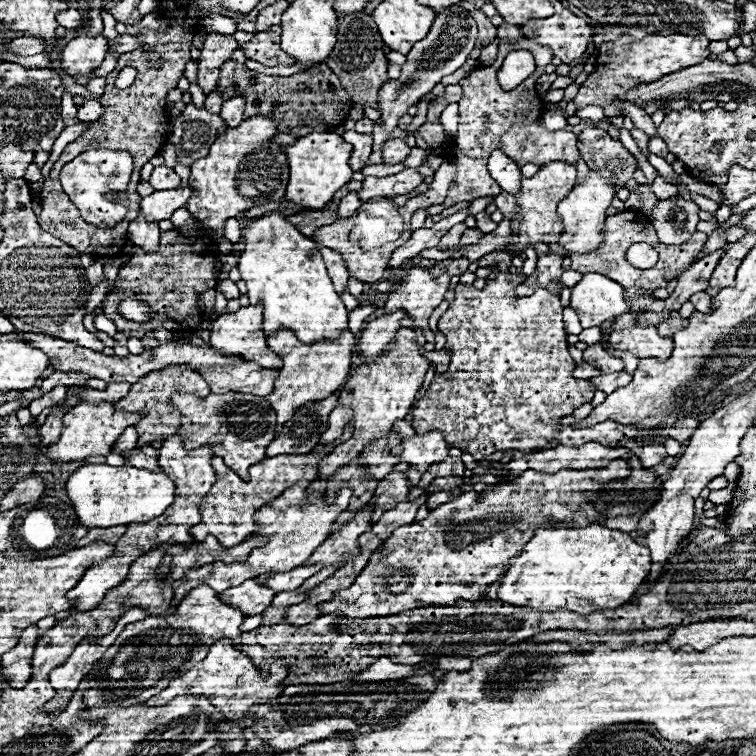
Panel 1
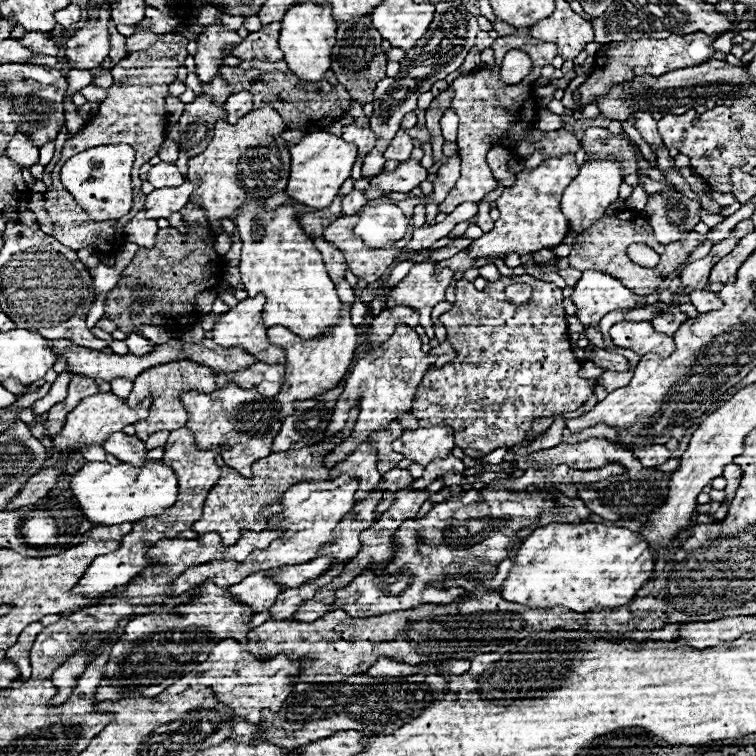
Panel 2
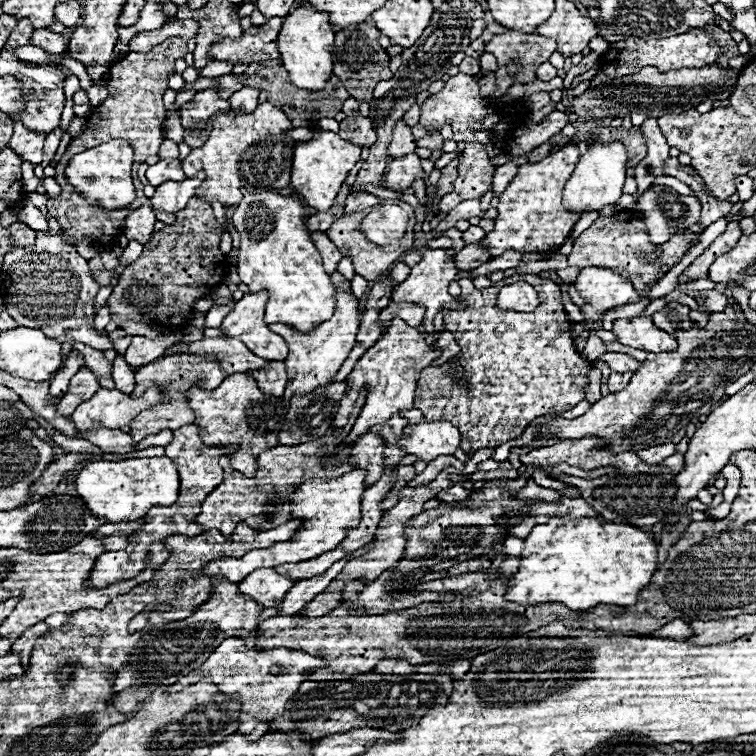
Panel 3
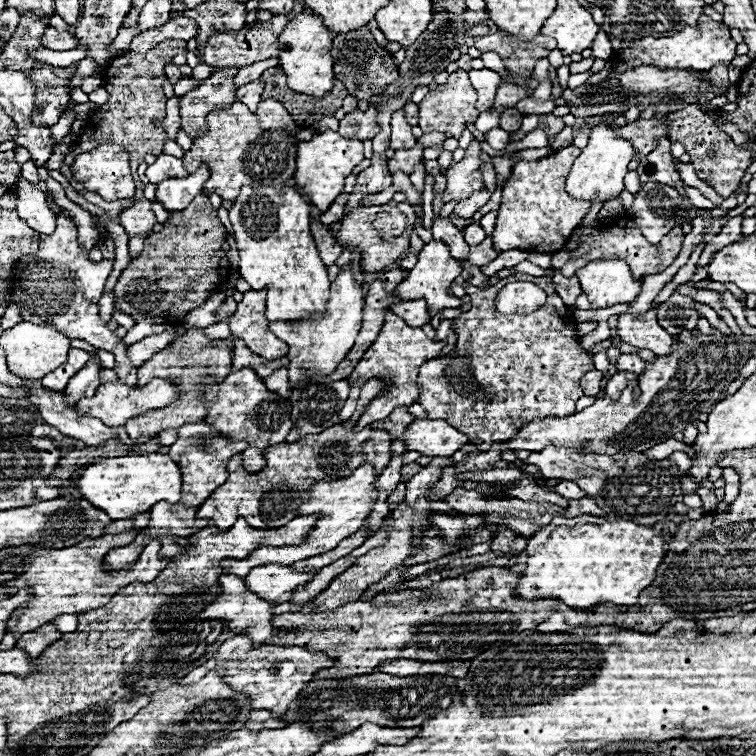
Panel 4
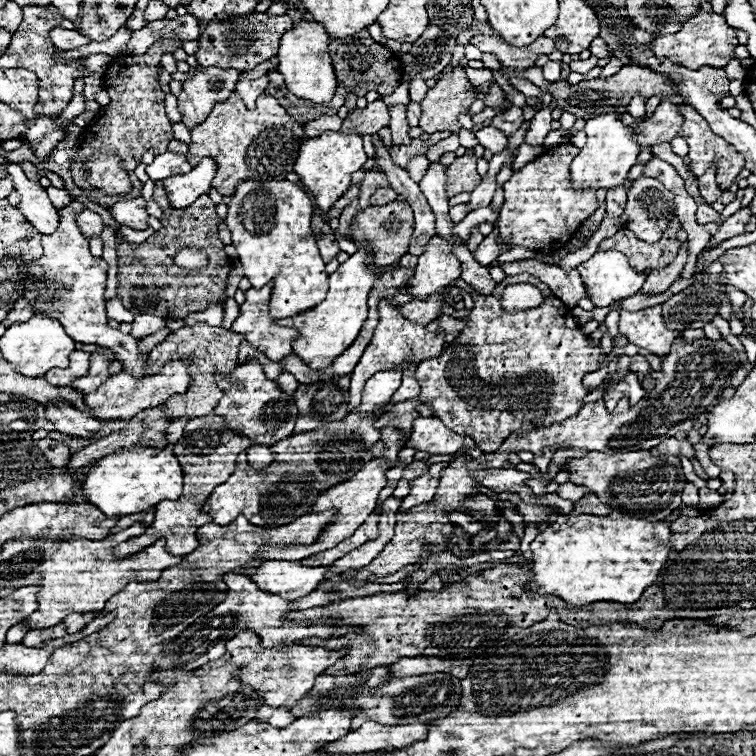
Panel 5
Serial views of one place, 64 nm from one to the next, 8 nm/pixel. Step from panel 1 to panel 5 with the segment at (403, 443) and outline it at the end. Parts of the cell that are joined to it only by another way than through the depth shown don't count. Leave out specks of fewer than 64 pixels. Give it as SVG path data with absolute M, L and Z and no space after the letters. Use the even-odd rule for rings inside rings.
M418 416L414 420L408 446L430 454L454 454L462 448L474 448L476 444L472 438L464 438L446 428L436 416Z

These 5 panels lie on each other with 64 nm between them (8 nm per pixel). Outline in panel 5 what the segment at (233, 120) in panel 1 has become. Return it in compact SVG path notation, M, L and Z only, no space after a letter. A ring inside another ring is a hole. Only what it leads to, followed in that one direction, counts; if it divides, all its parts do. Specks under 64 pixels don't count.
M260 76L256 80L250 80L250 78L242 78L238 80L236 84L236 92L240 92L240 96L244 96L244 102L248 104L248 108L254 108L254 102L256 102L256 96L260 96L260 92L266 90L270 82L270 76Z

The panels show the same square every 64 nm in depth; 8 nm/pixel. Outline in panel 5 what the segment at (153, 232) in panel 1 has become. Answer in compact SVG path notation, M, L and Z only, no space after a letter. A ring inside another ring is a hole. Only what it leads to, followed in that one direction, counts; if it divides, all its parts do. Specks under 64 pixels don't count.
M142 196L132 200L120 200L114 206L110 206L110 214L116 222L130 226L134 230L144 230L148 214L146 214L146 200Z

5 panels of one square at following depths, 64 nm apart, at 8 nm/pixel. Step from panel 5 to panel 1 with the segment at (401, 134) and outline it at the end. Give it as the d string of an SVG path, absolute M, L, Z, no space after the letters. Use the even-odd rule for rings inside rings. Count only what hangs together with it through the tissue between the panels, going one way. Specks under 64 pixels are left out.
M392 138L382 148L384 162L404 162L408 158L408 154L410 154L410 146L406 144L404 138Z

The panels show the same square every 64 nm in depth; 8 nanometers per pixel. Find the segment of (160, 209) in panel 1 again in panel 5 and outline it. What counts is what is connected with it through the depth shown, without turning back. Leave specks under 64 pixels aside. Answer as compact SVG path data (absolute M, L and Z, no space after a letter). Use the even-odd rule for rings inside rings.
M204 158L192 172L170 176L164 180L164 188L168 194L168 200L174 208L186 208L192 202L196 202L202 194L206 194L212 188L212 180L218 166L214 158Z

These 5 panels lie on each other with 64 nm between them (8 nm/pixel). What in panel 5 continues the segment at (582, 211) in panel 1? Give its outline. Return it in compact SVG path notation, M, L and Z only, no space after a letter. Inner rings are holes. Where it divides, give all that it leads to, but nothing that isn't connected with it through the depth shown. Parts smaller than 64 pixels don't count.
M618 110L598 114L590 120L586 120L584 132L588 134L588 142L584 148L580 148L580 154L572 160L572 186L574 188L616 188L624 184L628 170L636 164L636 158L640 154L640 146L636 144L630 126L622 124L622 114Z

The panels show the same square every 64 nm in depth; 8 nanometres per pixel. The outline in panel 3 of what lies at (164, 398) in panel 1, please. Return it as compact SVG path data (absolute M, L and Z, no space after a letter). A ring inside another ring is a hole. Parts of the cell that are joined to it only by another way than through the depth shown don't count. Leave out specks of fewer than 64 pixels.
M172 354L156 358L154 362L142 366L136 372L136 388L132 396L144 392L152 384L160 384L160 388L168 388L168 396L174 396L178 388L204 386L216 388L220 380L224 380L226 372L218 366L216 358L206 358L200 354Z

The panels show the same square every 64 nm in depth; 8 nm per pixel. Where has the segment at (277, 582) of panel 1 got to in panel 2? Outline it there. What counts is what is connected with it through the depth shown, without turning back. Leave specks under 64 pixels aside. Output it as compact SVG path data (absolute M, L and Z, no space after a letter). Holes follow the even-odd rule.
M322 556L322 558L314 558L310 562L304 564L294 564L294 566L280 566L272 570L272 576L276 576L276 580L280 580L280 584L284 584L284 588L296 588L300 584L304 584L306 580L318 578L320 574L324 574L330 566L332 566L332 556Z

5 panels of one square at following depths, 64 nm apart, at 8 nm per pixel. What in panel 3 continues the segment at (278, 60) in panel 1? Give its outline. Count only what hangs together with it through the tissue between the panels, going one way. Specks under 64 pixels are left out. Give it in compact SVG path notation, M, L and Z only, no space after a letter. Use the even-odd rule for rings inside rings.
M274 16L262 26L250 26L240 38L222 38L212 44L208 56L214 62L230 62L230 64L252 64L264 60L278 60L280 52L276 48L276 38L284 18Z

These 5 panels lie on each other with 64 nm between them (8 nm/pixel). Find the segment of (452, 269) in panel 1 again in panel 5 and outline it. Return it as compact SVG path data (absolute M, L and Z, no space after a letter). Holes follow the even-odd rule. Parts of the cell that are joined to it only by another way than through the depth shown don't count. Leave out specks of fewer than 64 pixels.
M494 226L494 230L492 230L492 232L482 240L482 244L476 248L474 258L476 258L480 264L488 266L488 264L492 264L492 262L494 262L502 252L506 252L506 250L510 250L510 246L500 242L498 228Z

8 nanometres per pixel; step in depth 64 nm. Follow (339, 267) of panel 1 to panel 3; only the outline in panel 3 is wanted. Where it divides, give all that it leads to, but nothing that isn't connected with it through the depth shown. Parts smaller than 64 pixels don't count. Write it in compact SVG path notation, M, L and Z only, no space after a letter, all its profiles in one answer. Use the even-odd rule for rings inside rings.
M312 232L312 240L314 240L318 252L322 254L322 260L324 260L324 268L326 268L326 272L328 272L328 274L336 272L338 262L342 260L340 250L332 244L332 240L328 238L326 232Z

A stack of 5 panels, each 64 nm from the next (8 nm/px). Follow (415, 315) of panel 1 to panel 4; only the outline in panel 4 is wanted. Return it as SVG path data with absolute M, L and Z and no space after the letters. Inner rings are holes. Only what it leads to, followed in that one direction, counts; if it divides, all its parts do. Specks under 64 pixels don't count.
M432 240L424 244L422 252L418 254L418 264L410 270L408 278L396 286L396 294L404 300L426 300L430 308L430 316L434 316L442 308L460 308L464 302L448 294L450 284L460 276L460 272L462 272L462 266L458 264L458 260L450 256L448 246L442 240Z

